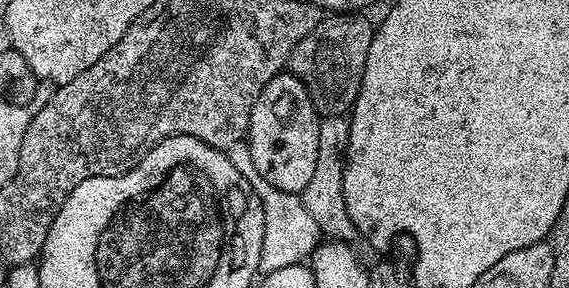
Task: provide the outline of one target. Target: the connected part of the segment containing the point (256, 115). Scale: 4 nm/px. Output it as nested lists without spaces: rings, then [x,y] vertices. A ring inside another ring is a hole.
[[[280,72],[261,88],[261,96],[257,96],[257,104],[253,104],[253,112],[249,116],[247,138],[253,152],[253,164],[257,164],[257,172],[273,184],[273,188],[281,188],[290,194],[302,195],[305,184],[313,177],[317,165],[317,144],[319,143],[319,123],[321,115],[315,111],[313,100],[305,88],[305,84],[296,74]]]

